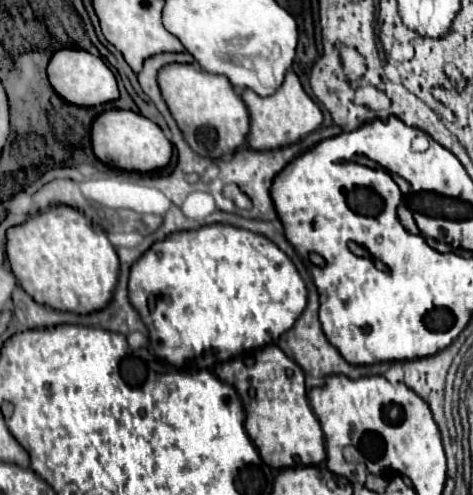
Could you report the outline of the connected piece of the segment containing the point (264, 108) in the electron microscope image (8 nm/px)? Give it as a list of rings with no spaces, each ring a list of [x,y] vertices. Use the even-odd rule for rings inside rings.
[[[294,71],[286,73],[284,83],[270,97],[260,97],[252,89],[244,89],[242,99],[250,113],[250,131],[248,131],[246,143],[258,151],[278,149],[278,147],[296,143],[298,139],[306,137],[308,133],[312,133],[314,129],[318,129],[322,125],[320,107],[306,95],[306,91],[300,85],[300,79]]]

